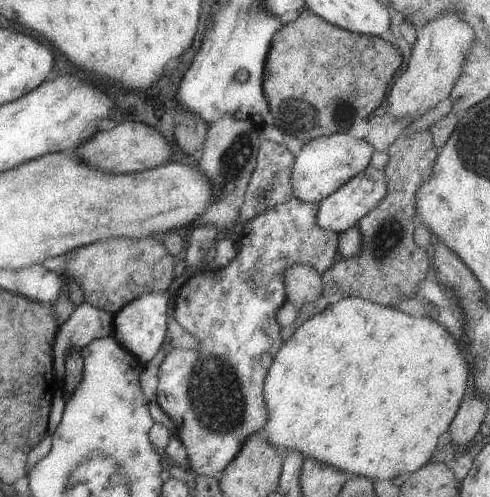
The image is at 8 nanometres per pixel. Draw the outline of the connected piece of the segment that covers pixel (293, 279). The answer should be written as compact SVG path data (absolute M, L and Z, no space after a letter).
M294 263L283 269L285 300L298 308L314 302L322 292L321 276L314 268Z

